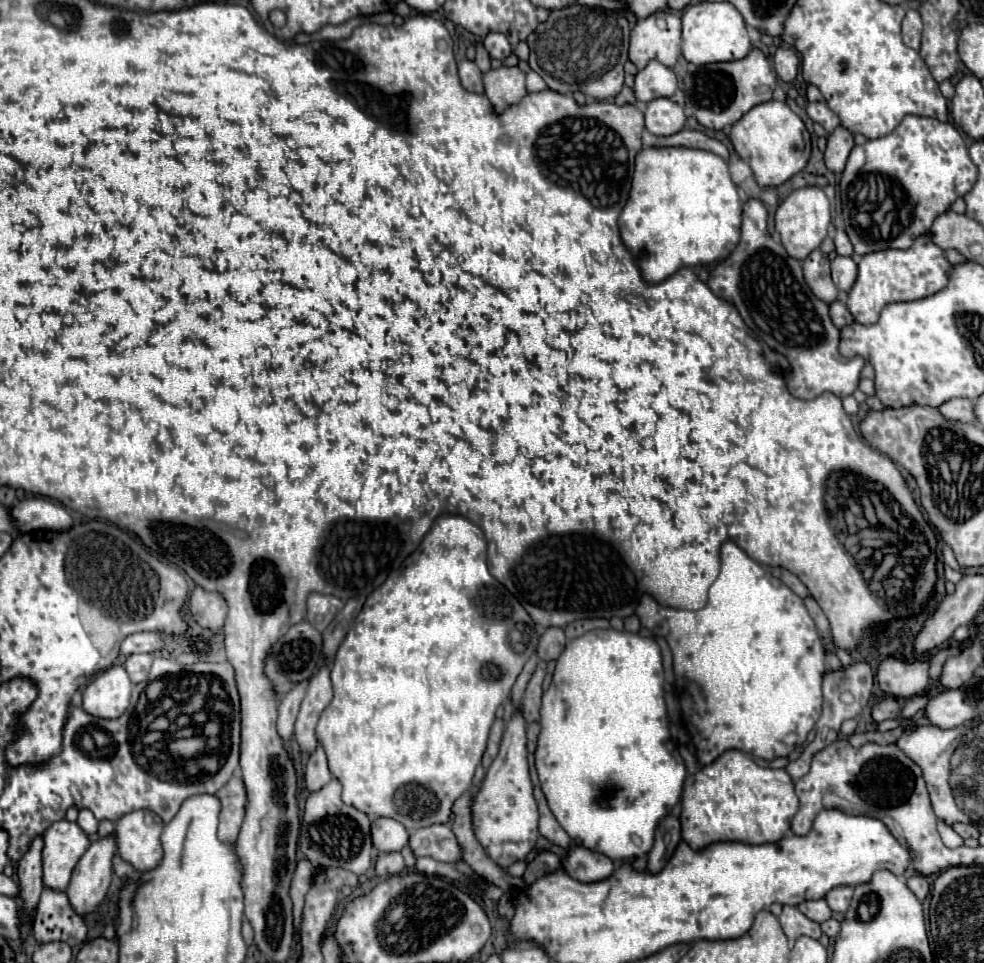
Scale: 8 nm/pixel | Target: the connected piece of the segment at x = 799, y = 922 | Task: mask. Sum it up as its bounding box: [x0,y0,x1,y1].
[779,906,823,940]

